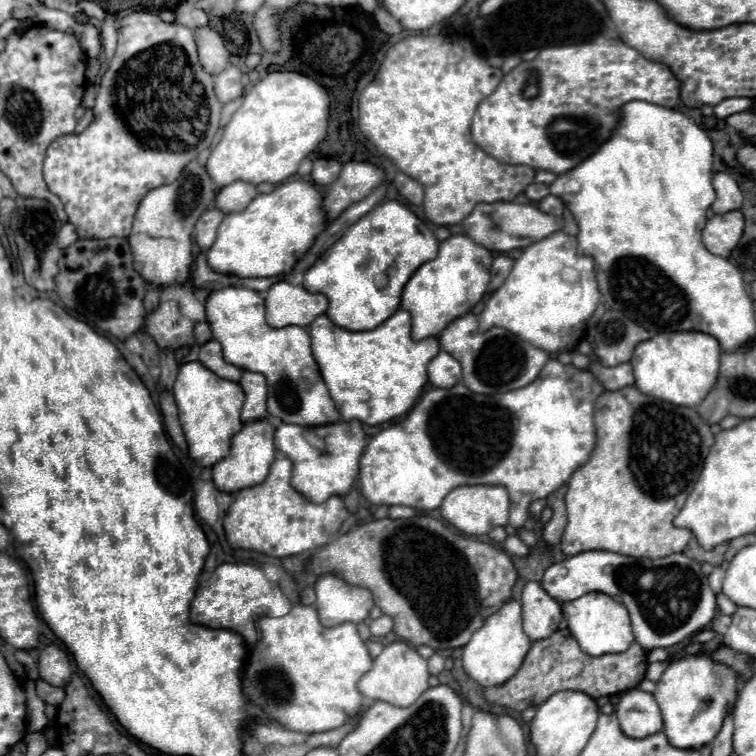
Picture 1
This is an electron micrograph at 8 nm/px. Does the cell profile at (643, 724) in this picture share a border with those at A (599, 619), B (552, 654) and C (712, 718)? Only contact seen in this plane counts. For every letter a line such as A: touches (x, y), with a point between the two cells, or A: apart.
A: apart
B: touches (628, 690)
C: touches (659, 708)

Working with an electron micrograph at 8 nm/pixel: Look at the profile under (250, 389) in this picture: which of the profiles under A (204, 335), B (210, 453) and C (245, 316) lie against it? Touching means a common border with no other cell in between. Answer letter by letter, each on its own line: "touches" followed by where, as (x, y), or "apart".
A: apart
B: touches (243, 401)
C: touches (266, 387)

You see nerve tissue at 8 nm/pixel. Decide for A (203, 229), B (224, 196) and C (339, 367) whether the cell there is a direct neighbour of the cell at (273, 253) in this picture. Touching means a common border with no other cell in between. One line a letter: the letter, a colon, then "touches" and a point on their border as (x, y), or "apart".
A: touches (216, 233)
B: touches (244, 208)
C: apart

